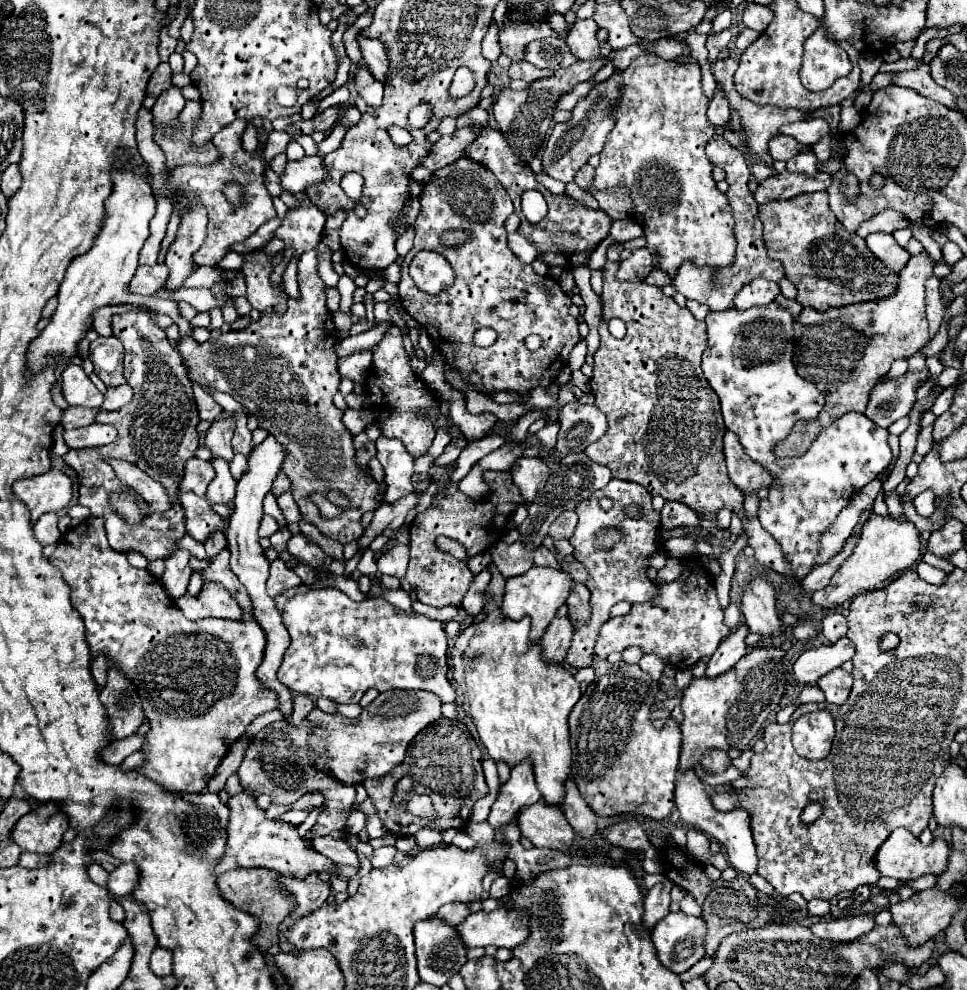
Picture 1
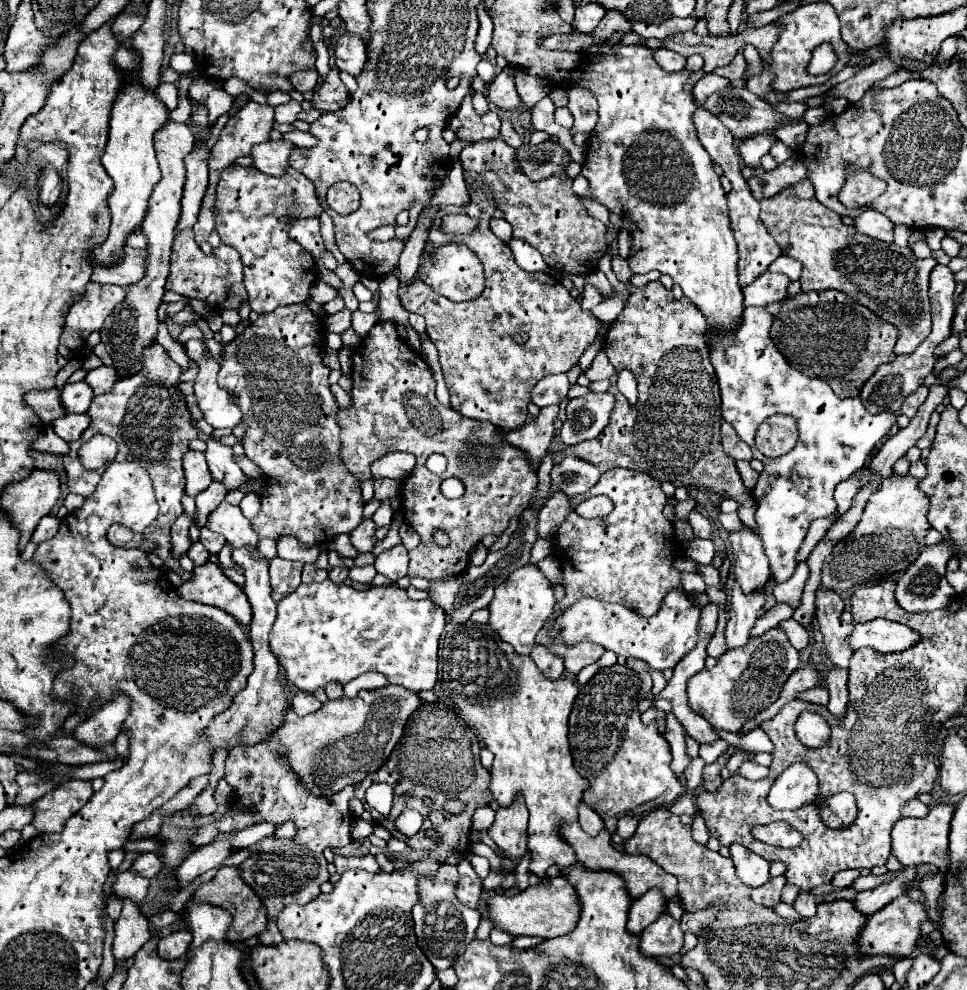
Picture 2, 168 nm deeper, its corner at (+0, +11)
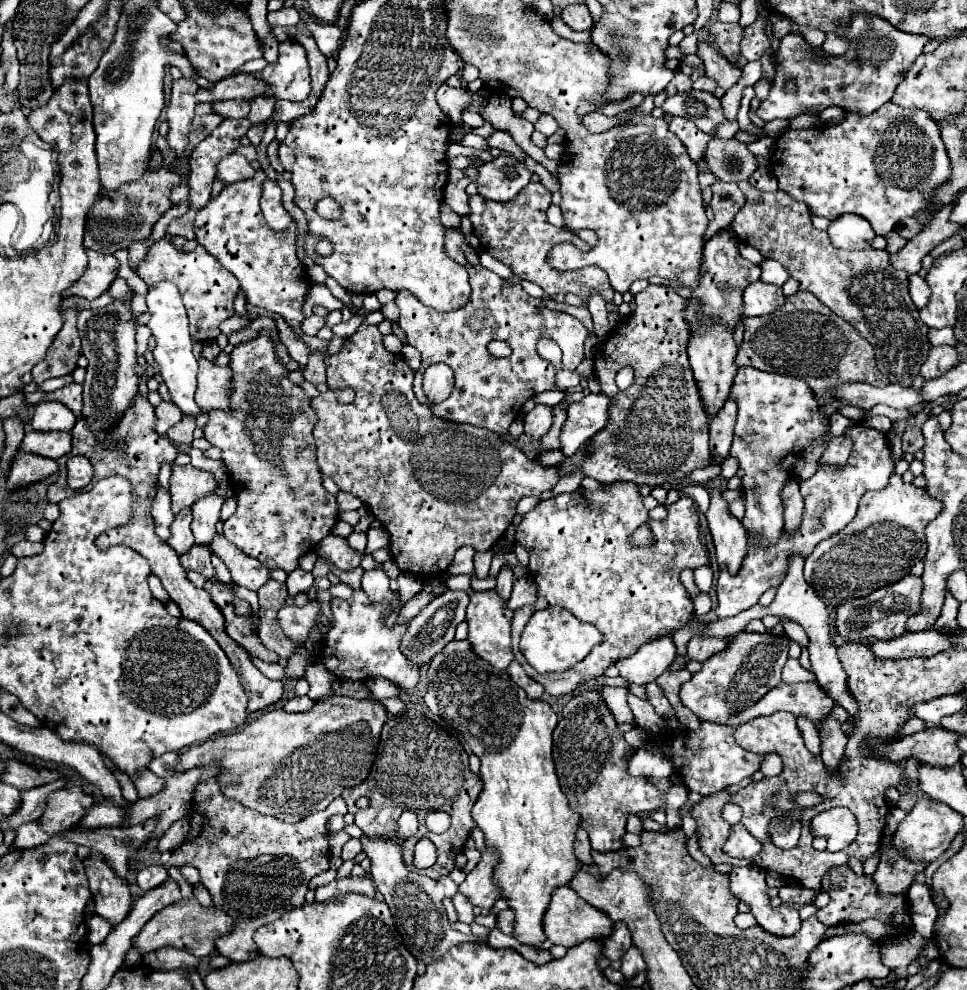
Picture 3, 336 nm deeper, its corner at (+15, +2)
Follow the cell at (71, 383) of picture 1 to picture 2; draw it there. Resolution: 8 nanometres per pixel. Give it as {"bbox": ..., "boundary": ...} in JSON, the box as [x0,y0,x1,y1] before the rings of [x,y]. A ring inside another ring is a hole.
{"bbox":[61,380,93,414],"boundary":[[[85,380],[65,384],[65,388],[61,390],[61,400],[63,400],[63,406],[67,408],[67,412],[83,414],[89,410],[89,404],[93,400],[91,386],[87,386]]]}

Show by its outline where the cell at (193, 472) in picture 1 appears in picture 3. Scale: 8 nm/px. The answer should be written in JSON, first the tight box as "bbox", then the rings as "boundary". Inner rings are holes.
{"bbox":[170,465,216,513],"boundary":[[[172,465],[170,493],[172,493],[172,513],[178,513],[184,507],[192,507],[194,501],[216,491],[216,479],[212,473],[196,469],[192,465]]]}

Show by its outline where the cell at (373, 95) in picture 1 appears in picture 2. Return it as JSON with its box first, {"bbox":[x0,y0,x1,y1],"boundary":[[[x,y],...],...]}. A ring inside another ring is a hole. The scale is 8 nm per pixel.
{"bbox":[335,34,367,76],"boundary":[[[343,34],[335,44],[335,64],[351,76],[361,76],[367,64],[367,46],[355,34]]]}

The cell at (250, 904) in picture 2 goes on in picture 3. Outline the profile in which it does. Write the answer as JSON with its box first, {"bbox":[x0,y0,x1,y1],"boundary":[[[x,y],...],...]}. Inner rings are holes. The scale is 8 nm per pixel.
{"bbox":[132,897,232,957],"boundary":[[[192,897],[188,901],[180,899],[168,907],[164,907],[160,913],[156,913],[156,917],[152,917],[152,921],[148,921],[144,925],[144,929],[132,939],[132,947],[144,955],[144,953],[152,953],[156,949],[162,947],[176,947],[176,949],[184,949],[188,953],[192,953],[194,957],[208,957],[214,951],[214,941],[222,935],[226,935],[232,929],[232,921],[226,913],[218,911],[216,907],[204,909],[200,907],[200,903]]]}

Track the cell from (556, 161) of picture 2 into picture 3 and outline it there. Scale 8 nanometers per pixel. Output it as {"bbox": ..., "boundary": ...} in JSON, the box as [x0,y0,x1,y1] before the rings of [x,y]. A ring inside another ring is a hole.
{"bbox":[478,155,532,201],"boundary":[[[500,155],[490,163],[478,167],[478,195],[492,201],[510,201],[530,183],[532,173],[510,155]]]}

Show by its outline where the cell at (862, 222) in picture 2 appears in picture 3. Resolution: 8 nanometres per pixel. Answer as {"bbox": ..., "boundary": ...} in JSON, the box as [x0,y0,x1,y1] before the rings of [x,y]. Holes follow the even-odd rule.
{"bbox":[828,213,876,249],"boundary":[[[854,213],[840,215],[834,219],[828,227],[830,241],[836,249],[870,249],[872,239],[876,233],[872,233],[872,227],[864,217],[856,217]]]}

